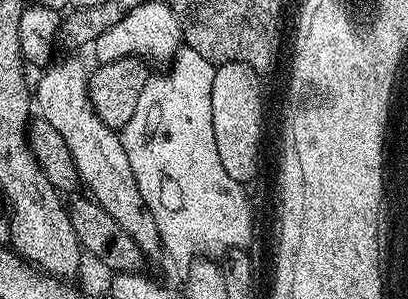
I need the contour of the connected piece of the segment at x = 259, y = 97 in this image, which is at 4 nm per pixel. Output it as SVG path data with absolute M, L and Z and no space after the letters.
M225 62L216 65L211 89L213 104L213 140L217 140L217 156L221 156L221 168L225 168L228 179L236 184L247 182L259 170L259 153L263 150L263 112L265 97L259 83L260 71L249 68L249 64Z

